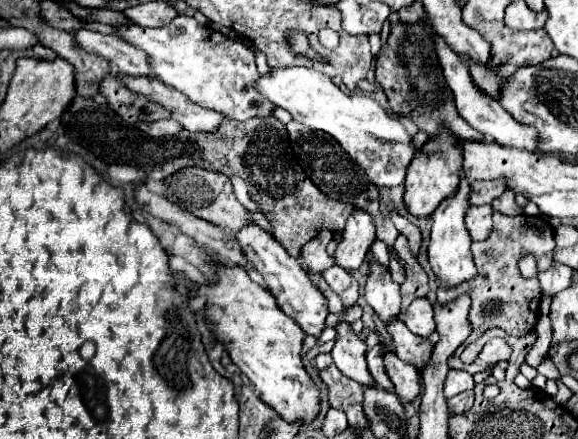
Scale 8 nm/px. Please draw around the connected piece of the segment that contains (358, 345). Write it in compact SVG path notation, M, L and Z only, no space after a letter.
M337 323L335 331L337 339L331 357L339 367L339 371L361 385L375 385L365 363L365 351L367 351L365 343L359 339L359 335L353 333L349 323Z

